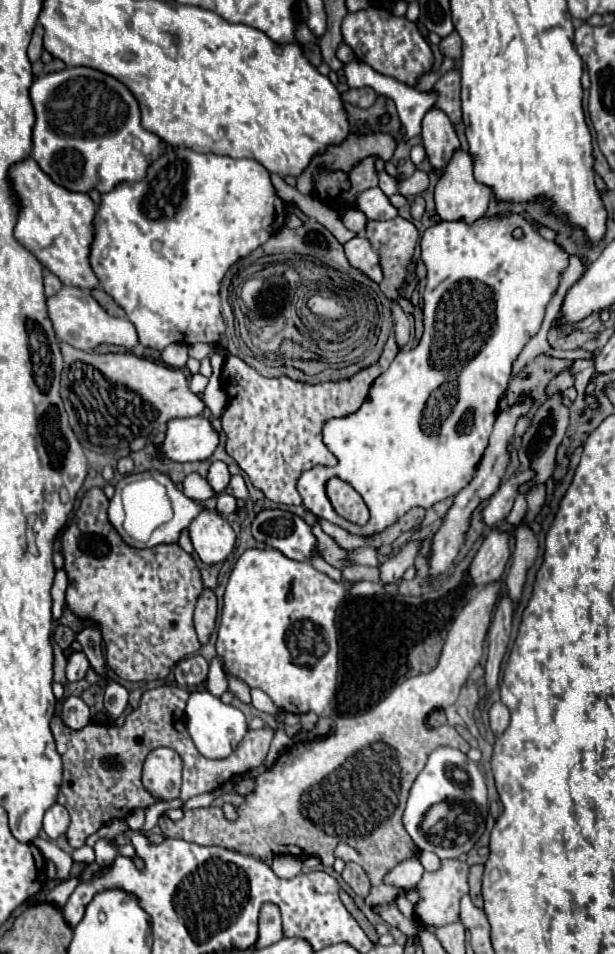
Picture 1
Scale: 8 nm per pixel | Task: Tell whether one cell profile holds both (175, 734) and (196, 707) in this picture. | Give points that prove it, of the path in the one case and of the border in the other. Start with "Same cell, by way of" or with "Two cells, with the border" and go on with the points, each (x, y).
Two cells, with the border (191, 690), (185, 708), (186, 729), (189, 736), (193, 739), (197, 750), (205, 758), (219, 759), (228, 756)

